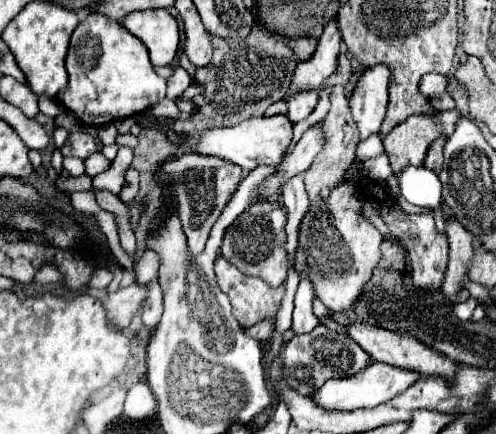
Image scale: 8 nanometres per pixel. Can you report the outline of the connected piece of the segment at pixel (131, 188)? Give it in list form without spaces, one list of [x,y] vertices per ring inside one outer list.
[[[129,170],[125,174],[125,184],[123,184],[123,190],[119,192],[119,198],[121,200],[135,200],[137,192],[139,192],[139,174],[135,170]]]

